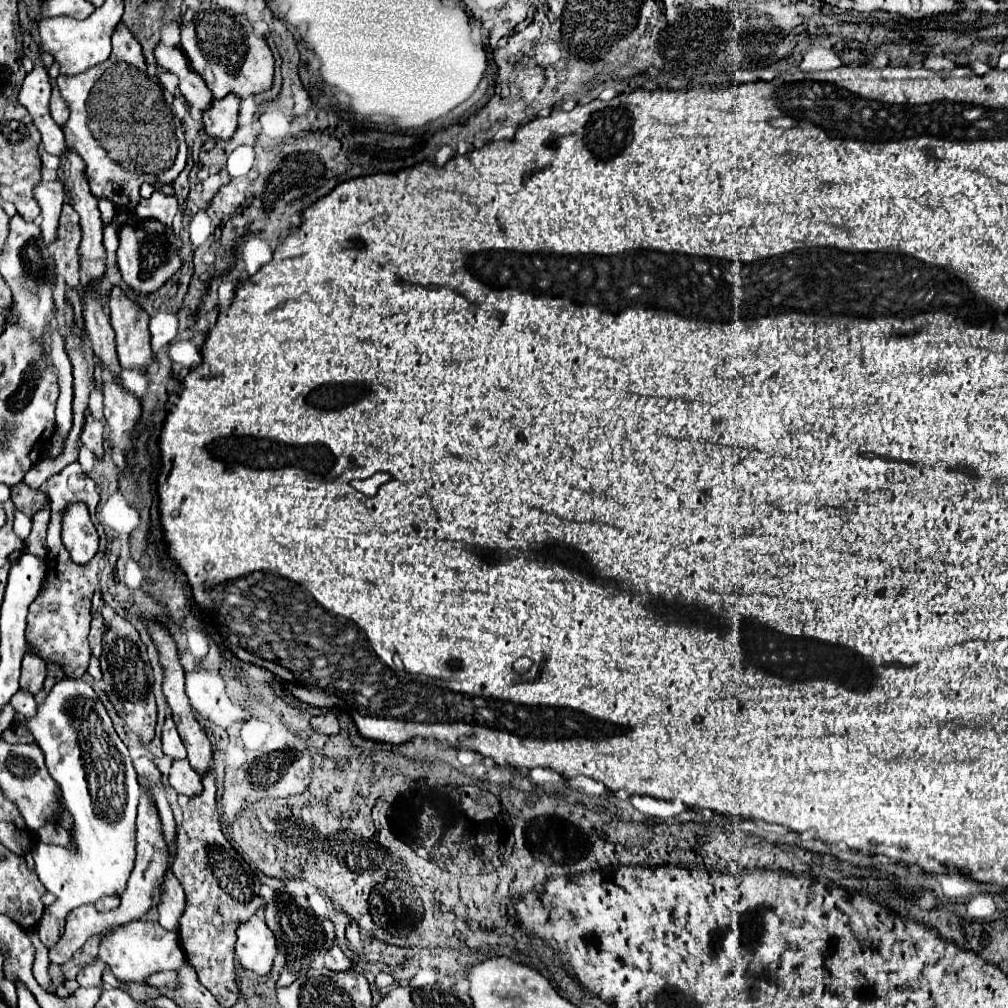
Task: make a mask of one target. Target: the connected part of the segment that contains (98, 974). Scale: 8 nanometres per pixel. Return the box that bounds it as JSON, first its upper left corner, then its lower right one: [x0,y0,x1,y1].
[78,961,104,987]

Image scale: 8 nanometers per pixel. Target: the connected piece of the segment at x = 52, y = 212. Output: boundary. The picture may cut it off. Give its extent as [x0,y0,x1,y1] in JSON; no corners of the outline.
[34,181,64,245]

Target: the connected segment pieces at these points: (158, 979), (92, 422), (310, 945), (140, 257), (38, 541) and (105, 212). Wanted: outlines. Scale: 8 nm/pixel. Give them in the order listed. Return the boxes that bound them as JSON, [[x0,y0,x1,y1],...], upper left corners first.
[[146,971,176,987],[80,415,104,459],[264,891,334,971],[116,221,182,295],[26,511,50,557],[98,198,115,224]]

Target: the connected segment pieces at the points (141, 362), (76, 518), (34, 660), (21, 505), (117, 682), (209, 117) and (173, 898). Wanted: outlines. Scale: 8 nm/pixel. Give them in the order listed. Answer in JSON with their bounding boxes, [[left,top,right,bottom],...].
[[108,287,154,369],[62,503,98,565],[20,655,46,695],[12,481,48,519],[100,607,156,745],[202,97,240,141],[158,867,184,931]]

